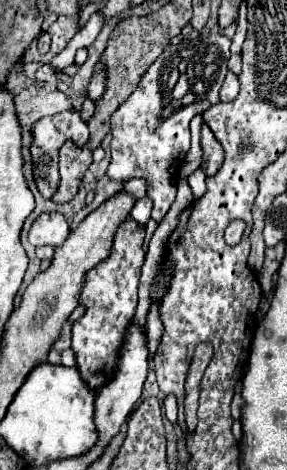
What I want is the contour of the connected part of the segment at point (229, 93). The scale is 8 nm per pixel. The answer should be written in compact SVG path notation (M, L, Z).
M228 72L226 74L226 80L222 84L222 90L220 90L220 100L222 102L232 102L238 96L238 86L240 86L238 76L232 74L232 72Z

